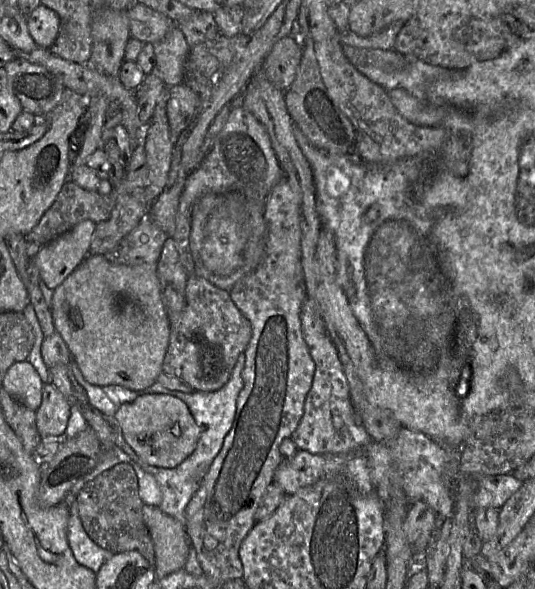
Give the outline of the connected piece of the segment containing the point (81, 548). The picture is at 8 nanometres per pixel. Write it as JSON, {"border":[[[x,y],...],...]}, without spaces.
{"border":[[[69,501],[70,518],[67,538],[75,560],[82,566],[99,571],[101,566],[114,556],[114,553],[101,548],[90,539],[78,514],[76,501]]]}

